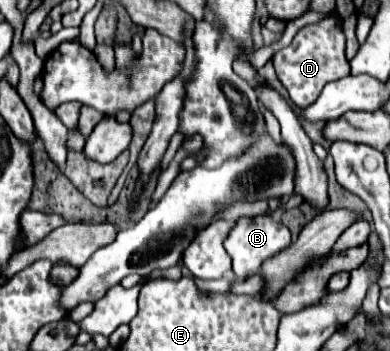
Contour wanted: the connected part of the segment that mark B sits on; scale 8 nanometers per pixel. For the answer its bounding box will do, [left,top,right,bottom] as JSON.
[224,214,290,280]

